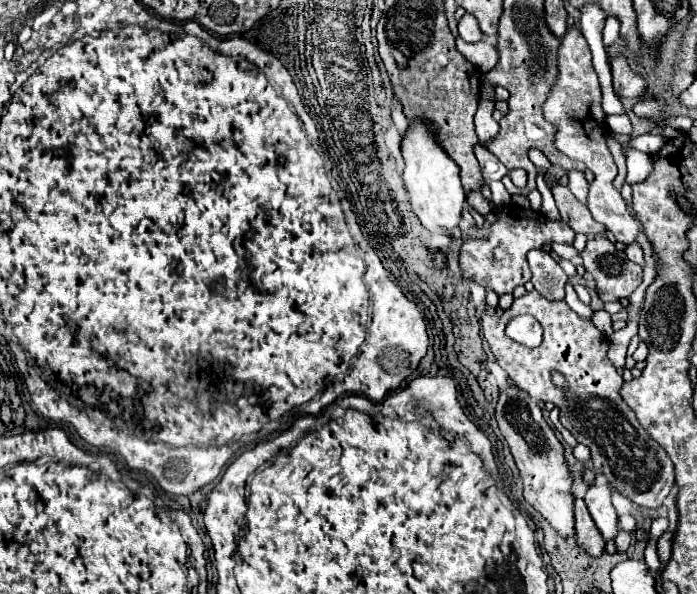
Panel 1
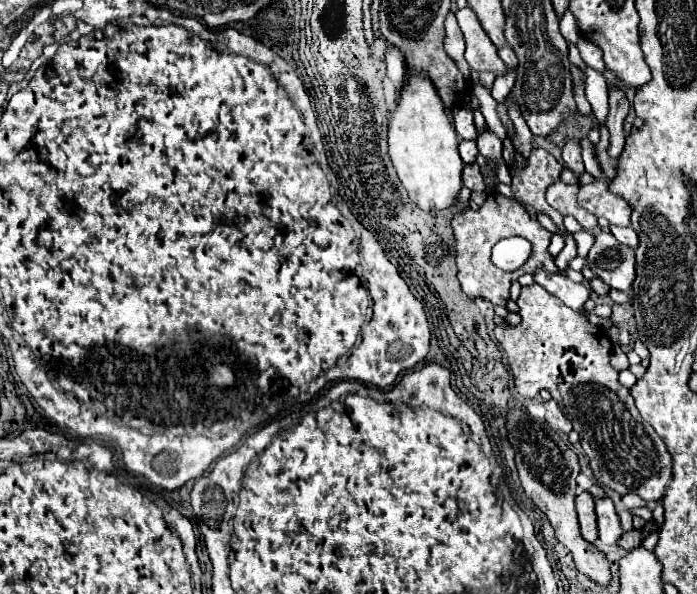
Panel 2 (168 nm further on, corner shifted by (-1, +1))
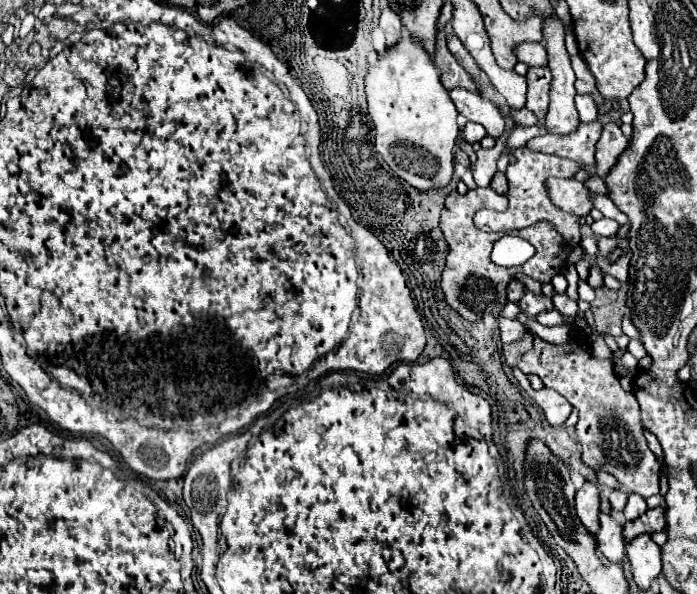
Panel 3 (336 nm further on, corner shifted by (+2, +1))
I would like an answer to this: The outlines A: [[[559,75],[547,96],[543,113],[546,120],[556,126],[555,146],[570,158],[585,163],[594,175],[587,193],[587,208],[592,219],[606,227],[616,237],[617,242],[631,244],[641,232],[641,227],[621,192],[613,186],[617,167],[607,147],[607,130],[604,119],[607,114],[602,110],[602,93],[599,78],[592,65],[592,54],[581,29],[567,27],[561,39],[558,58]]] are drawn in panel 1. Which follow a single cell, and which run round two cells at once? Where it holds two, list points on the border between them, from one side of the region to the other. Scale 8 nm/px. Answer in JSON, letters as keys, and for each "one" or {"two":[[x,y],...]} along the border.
{"A":"one"}

